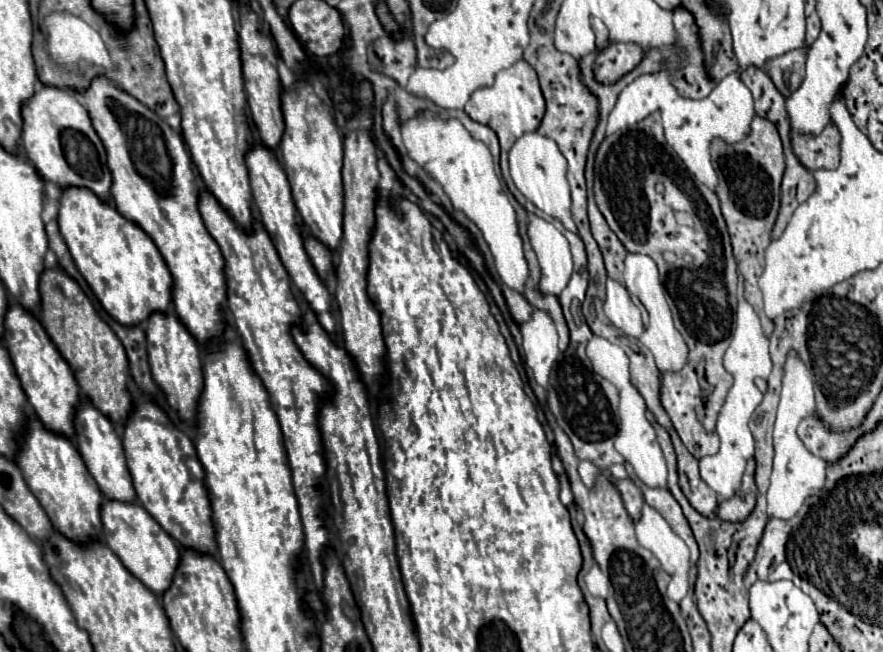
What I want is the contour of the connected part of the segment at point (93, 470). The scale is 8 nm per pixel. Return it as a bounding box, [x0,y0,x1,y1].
[75,403,135,503]

